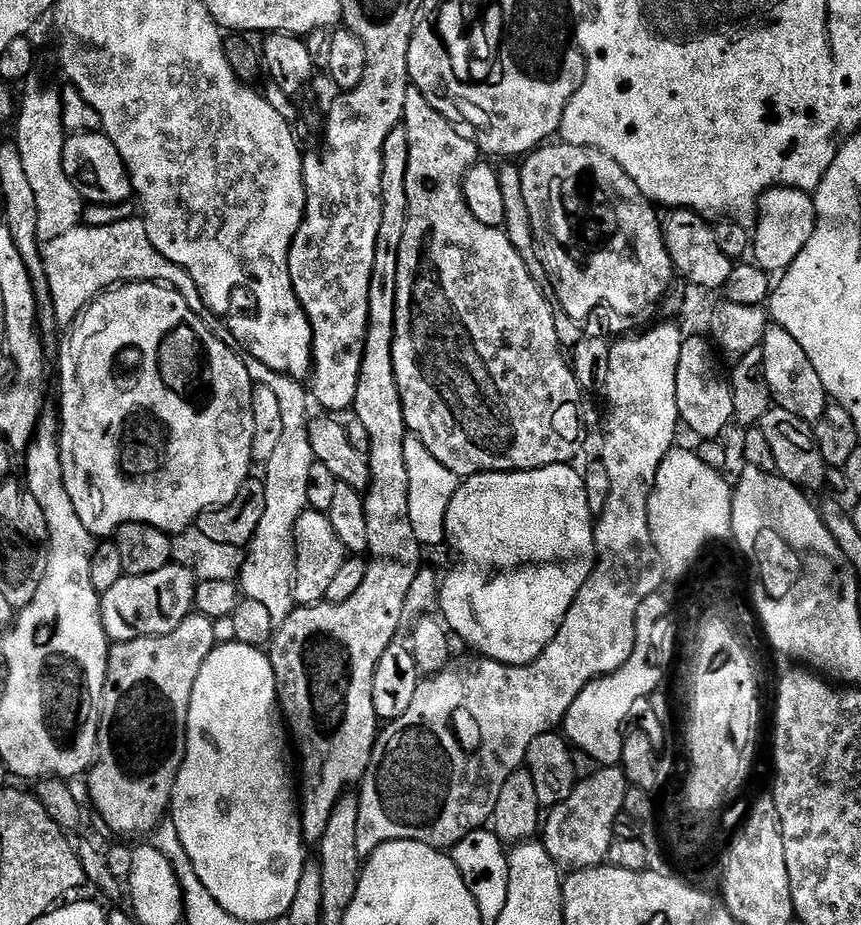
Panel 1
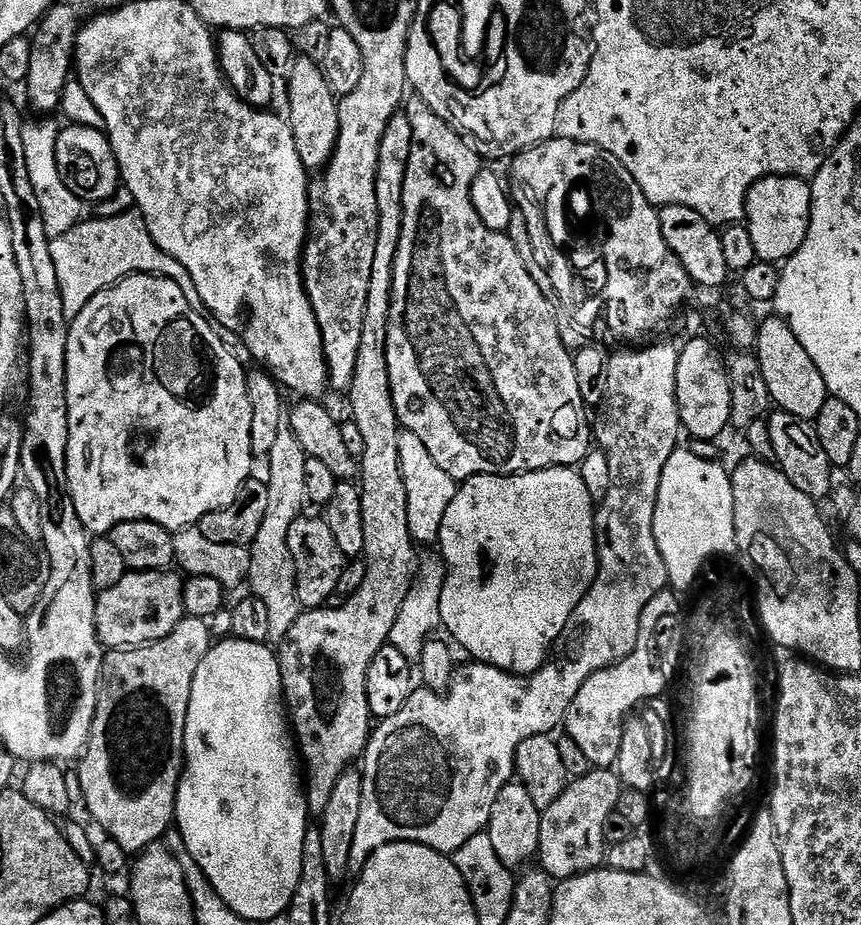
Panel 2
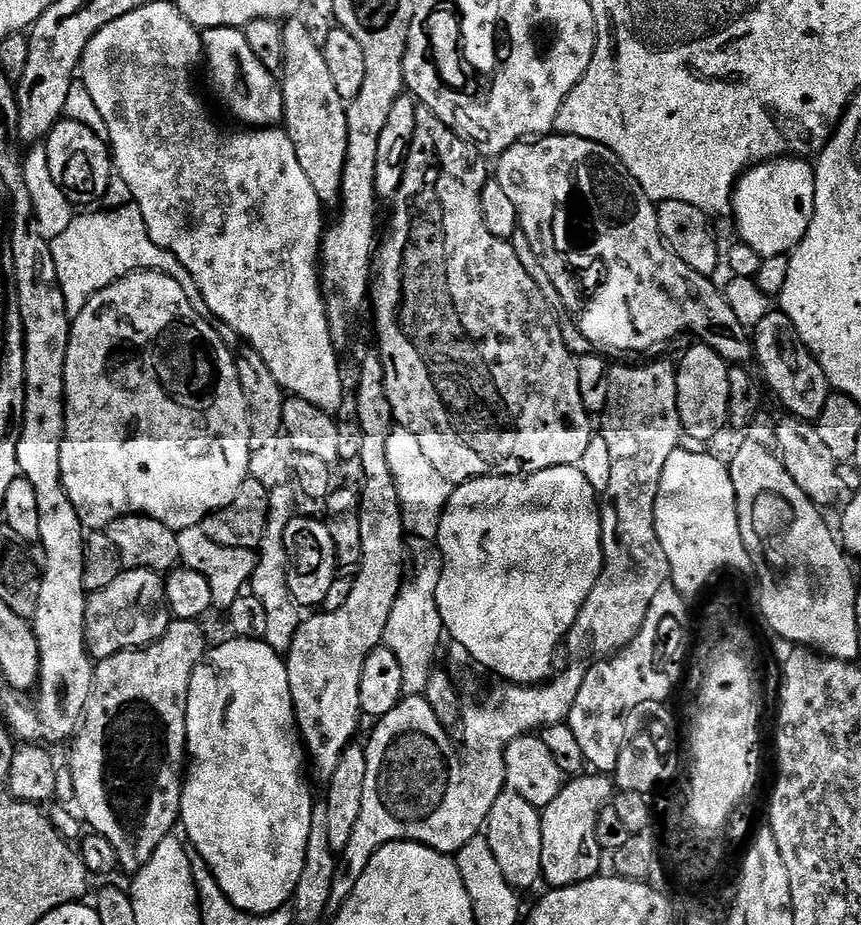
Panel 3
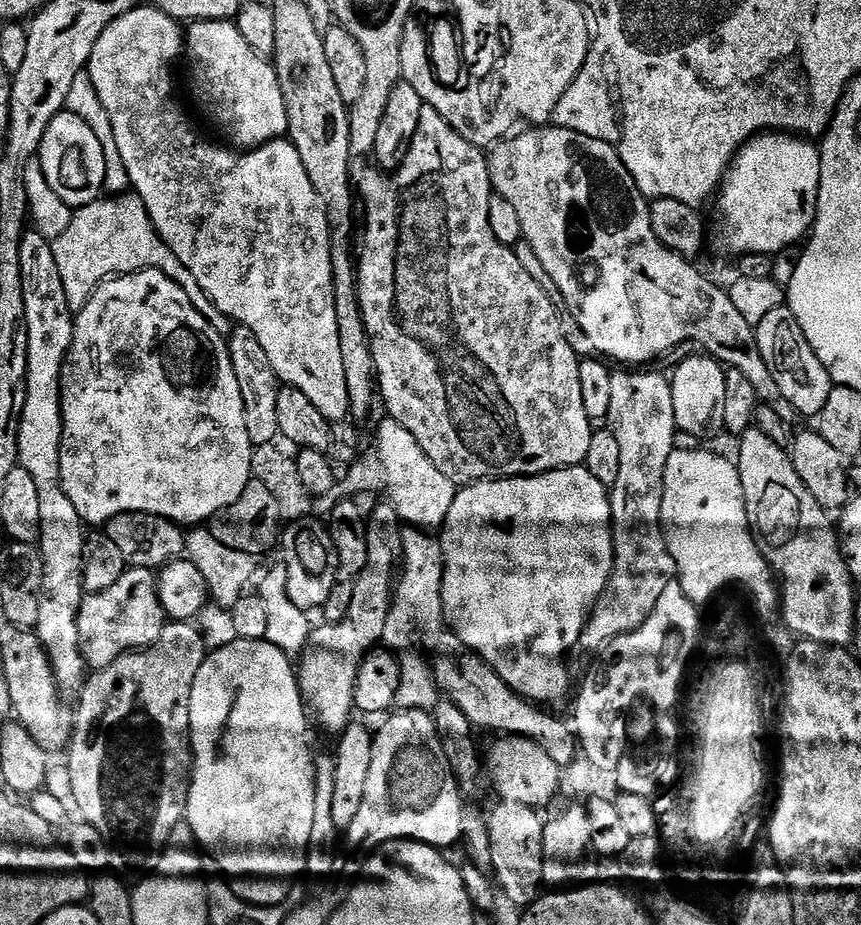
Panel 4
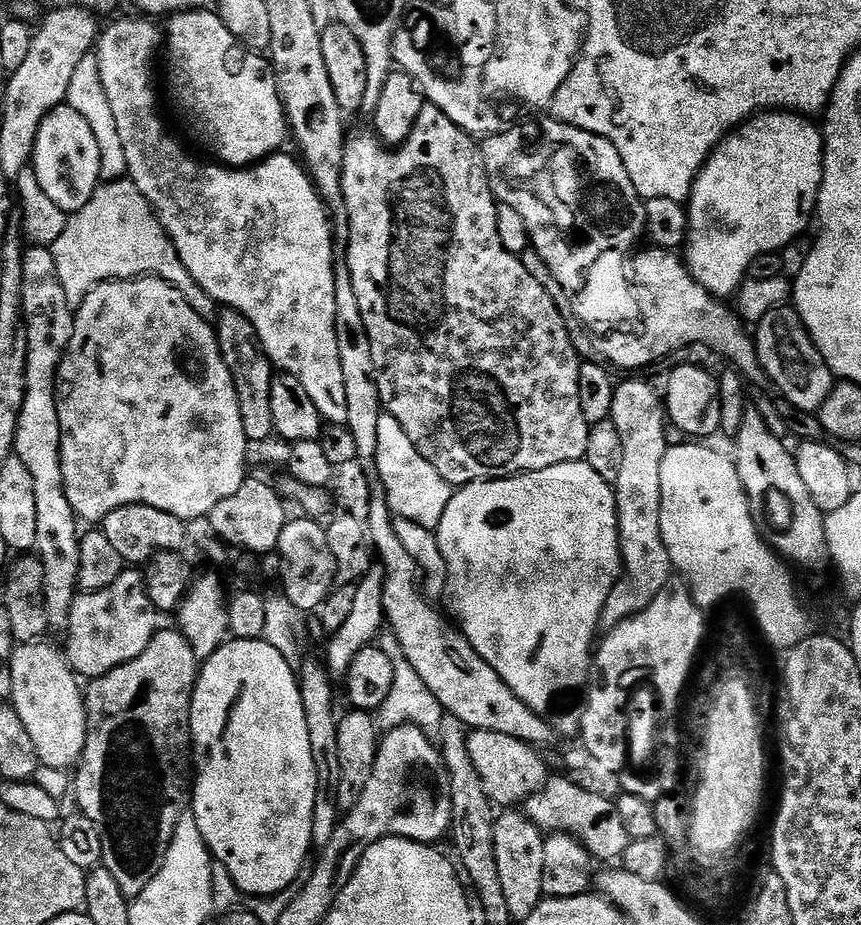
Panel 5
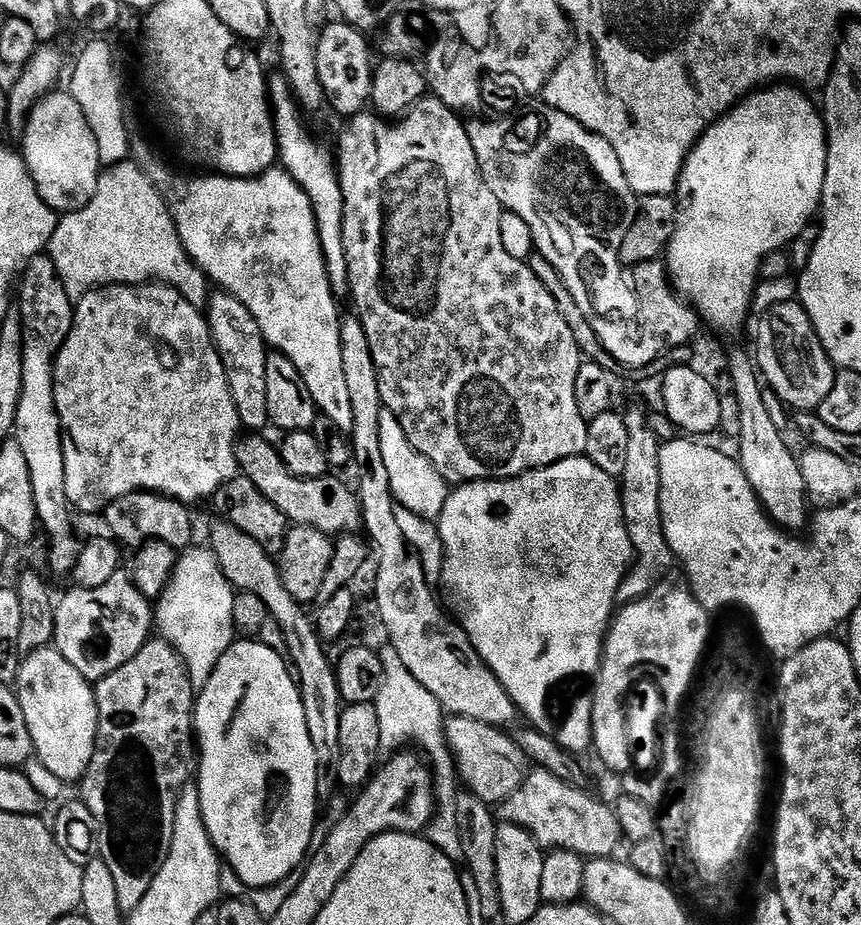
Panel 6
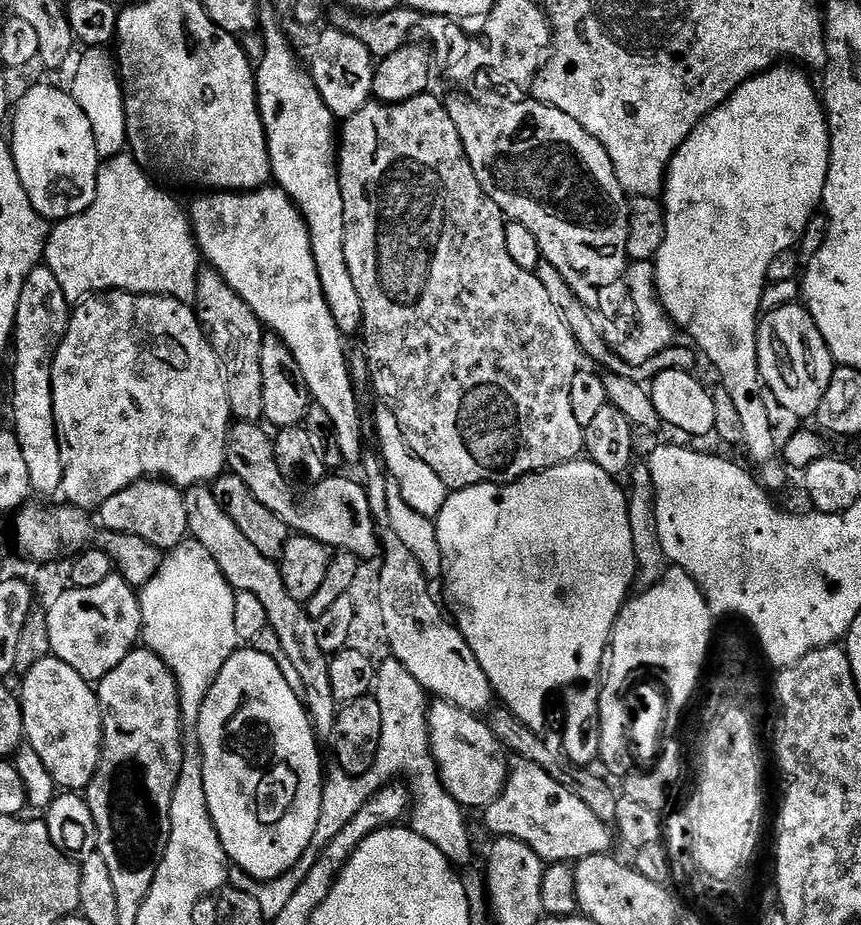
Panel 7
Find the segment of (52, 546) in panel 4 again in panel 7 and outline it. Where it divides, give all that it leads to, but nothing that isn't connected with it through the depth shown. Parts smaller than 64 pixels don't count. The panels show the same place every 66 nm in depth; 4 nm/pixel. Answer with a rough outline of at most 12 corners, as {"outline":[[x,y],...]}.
{"outline":[[54,270],[24,280],[12,420],[33,493],[64,483],[52,363],[70,302]]}

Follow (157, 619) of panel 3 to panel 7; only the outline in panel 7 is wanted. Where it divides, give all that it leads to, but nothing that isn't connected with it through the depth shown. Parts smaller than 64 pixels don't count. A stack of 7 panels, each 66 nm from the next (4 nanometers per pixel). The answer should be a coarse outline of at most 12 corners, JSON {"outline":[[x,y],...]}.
{"outline":[[118,574],[46,609],[52,655],[99,682],[141,643]]}

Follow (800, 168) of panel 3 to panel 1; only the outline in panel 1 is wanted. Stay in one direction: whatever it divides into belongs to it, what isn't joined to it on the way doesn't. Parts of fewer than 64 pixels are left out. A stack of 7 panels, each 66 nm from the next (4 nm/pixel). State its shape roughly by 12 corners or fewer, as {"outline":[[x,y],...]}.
{"outline":[[797,188],[760,197],[755,263],[783,273],[816,229],[816,201]]}

